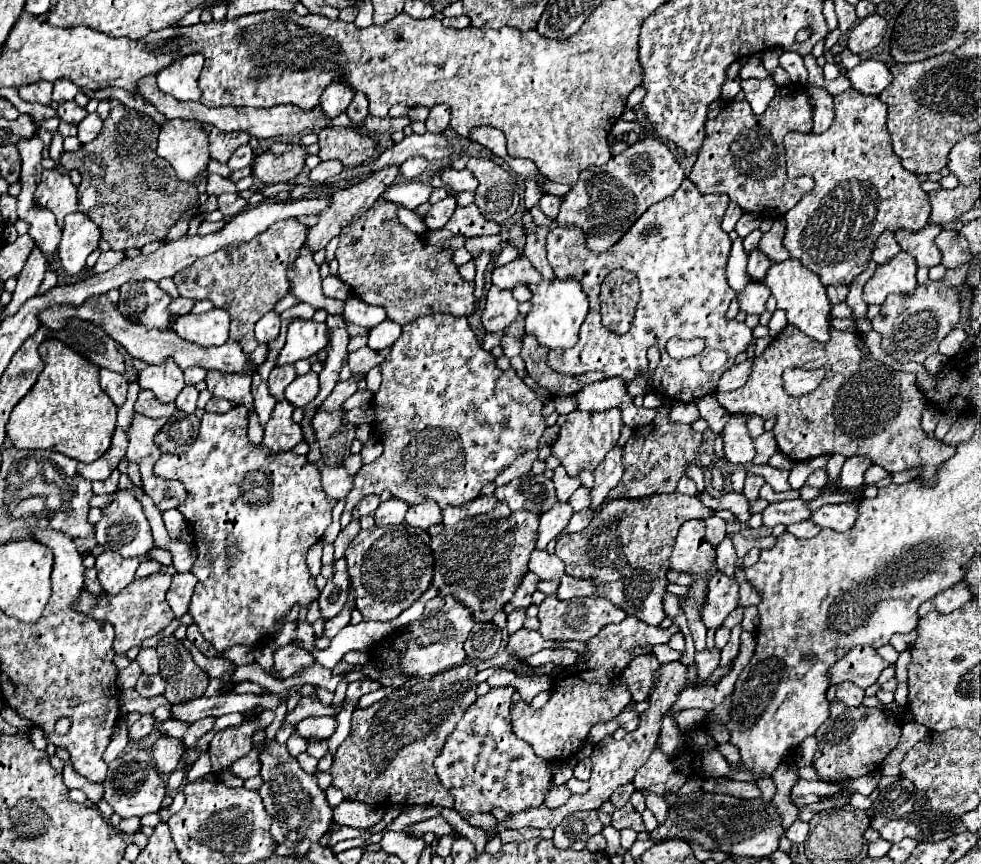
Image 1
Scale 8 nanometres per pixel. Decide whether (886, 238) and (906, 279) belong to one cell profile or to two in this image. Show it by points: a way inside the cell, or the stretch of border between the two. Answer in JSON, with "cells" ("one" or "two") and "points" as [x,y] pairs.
{"cells":"two","points":[[879,266],[885,265],[886,263],[892,261],[892,259],[894,259],[894,257],[898,255],[898,253],[900,253],[901,250]]}

